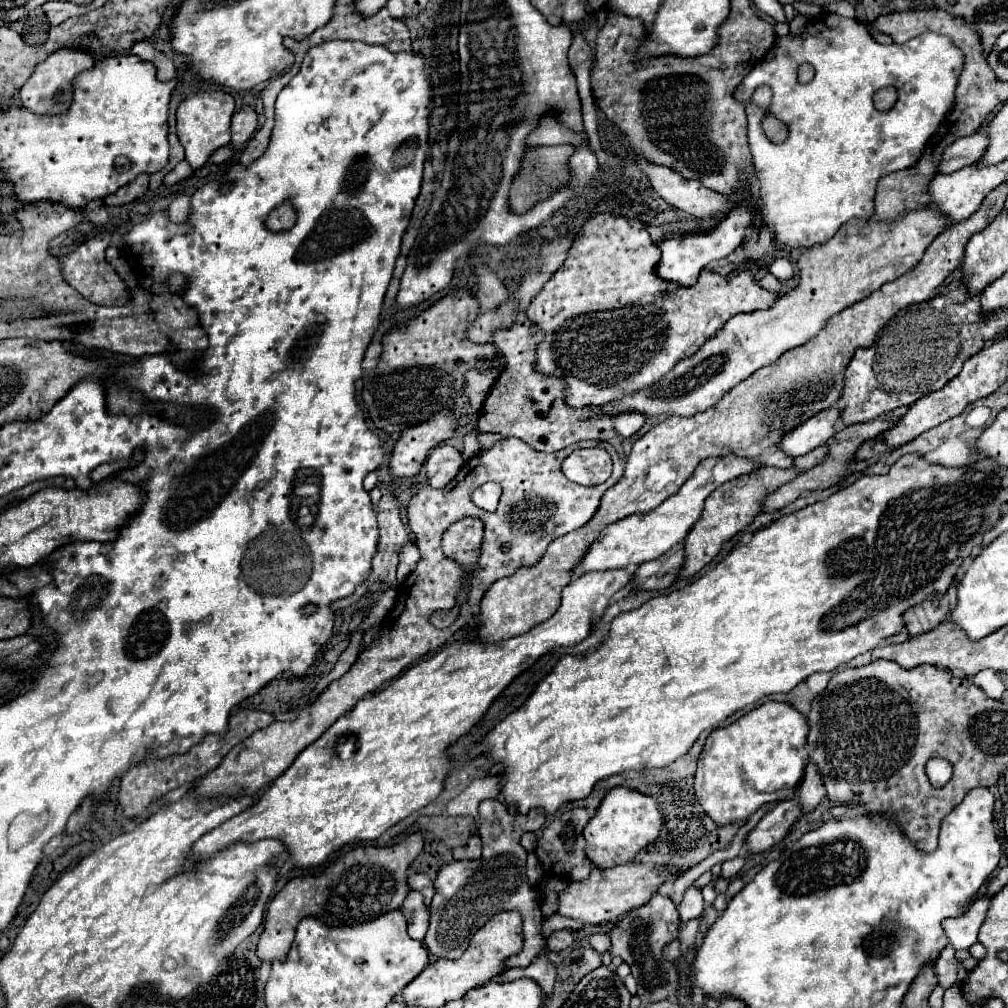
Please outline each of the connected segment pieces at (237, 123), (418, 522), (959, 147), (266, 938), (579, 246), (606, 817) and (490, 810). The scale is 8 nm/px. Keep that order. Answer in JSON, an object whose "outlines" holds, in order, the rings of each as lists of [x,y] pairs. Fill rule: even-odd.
{"outlines":[[[[242,106],[234,116],[232,116],[232,146],[238,148],[244,142],[252,138],[258,126],[258,114],[252,106]]],[[[506,438],[496,442],[490,450],[484,450],[474,458],[466,460],[460,472],[442,490],[424,486],[416,496],[410,498],[406,506],[408,526],[414,532],[422,558],[416,570],[410,572],[410,576],[398,588],[398,602],[386,620],[388,632],[382,632],[364,652],[360,652],[352,668],[342,678],[328,684],[328,688],[322,690],[312,700],[312,706],[308,702],[294,720],[272,722],[268,728],[262,728],[254,732],[250,738],[246,738],[244,742],[236,744],[236,748],[228,752],[228,756],[222,760],[222,764],[216,770],[196,780],[196,796],[238,796],[242,792],[254,794],[270,786],[308,744],[318,740],[322,732],[330,728],[342,714],[352,710],[352,706],[358,700],[378,690],[384,682],[396,678],[412,662],[436,650],[448,638],[452,638],[454,632],[468,626],[478,616],[482,596],[496,580],[512,576],[522,566],[536,564],[544,556],[544,550],[552,540],[576,528],[582,528],[596,514],[604,492],[622,478],[622,472],[624,472],[624,464],[620,462],[614,446],[608,442],[584,440],[564,450],[544,454],[530,448],[520,438]],[[594,446],[610,452],[614,460],[612,476],[602,486],[588,488],[588,486],[572,484],[560,470],[562,460],[576,448],[594,448]],[[490,480],[502,484],[502,496],[494,514],[484,512],[482,508],[474,506],[474,502],[470,500],[472,492]],[[468,516],[480,518],[484,522],[480,560],[472,570],[466,570],[462,564],[444,556],[440,544],[442,534],[456,520]],[[502,546],[508,546],[508,552],[502,552]],[[462,588],[466,588],[468,594],[460,608],[458,620],[446,630],[430,630],[432,612],[454,608]]],[[[976,132],[976,134],[966,136],[966,138],[958,138],[952,146],[948,146],[944,150],[938,172],[952,174],[964,166],[978,164],[978,160],[984,156],[986,148],[988,148],[988,136],[982,132]]],[[[420,832],[410,834],[400,844],[394,846],[356,846],[348,852],[342,852],[332,864],[328,864],[318,874],[306,874],[292,878],[268,904],[268,914],[264,922],[264,932],[258,942],[258,958],[272,962],[284,960],[296,926],[302,918],[314,916],[324,920],[328,926],[346,926],[346,924],[362,924],[374,920],[376,916],[400,908],[410,886],[406,882],[406,870],[420,854],[424,846],[424,838]]],[[[600,212],[584,222],[564,266],[544,284],[542,292],[528,306],[528,320],[544,332],[544,340],[536,350],[536,372],[560,376],[566,382],[566,404],[574,408],[602,406],[608,400],[620,400],[640,392],[668,374],[676,362],[692,356],[732,316],[764,310],[778,298],[774,292],[760,288],[750,272],[738,272],[726,278],[702,270],[692,288],[680,288],[678,284],[654,276],[658,260],[660,248],[652,242],[640,220]]],[[[612,788],[602,800],[590,824],[584,828],[586,856],[594,866],[602,870],[618,864],[628,864],[642,848],[646,848],[658,838],[660,826],[662,826],[662,818],[656,802],[650,796],[630,788]]],[[[484,800],[480,804],[480,838],[484,844],[482,858],[478,860],[452,860],[446,864],[436,880],[434,888],[436,894],[432,898],[430,906],[430,926],[424,938],[426,948],[430,954],[438,958],[456,960],[462,956],[462,952],[468,948],[468,942],[472,940],[474,932],[490,920],[494,914],[502,910],[518,910],[524,918],[524,948],[518,956],[512,956],[506,960],[510,968],[514,966],[528,966],[546,946],[546,938],[542,936],[542,894],[538,888],[530,886],[526,876],[526,850],[520,846],[520,836],[524,832],[522,824],[544,824],[546,812],[542,808],[536,808],[524,816],[520,812],[512,812],[504,804],[504,800]]]]}

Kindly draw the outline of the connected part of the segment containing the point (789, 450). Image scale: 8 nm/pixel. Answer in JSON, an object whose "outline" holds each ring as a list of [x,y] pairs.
{"outline":[[[840,406],[828,408],[828,410],[812,416],[812,420],[806,420],[802,426],[792,430],[790,434],[786,434],[778,446],[788,456],[794,456],[794,458],[808,454],[814,448],[824,446],[832,440],[832,436],[838,430],[836,428],[838,420],[840,420]]]}

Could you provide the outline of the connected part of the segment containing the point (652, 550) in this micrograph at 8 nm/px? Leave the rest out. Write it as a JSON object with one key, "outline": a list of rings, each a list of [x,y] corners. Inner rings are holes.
{"outline":[[[708,458],[704,460],[704,464],[700,464],[696,468],[696,472],[684,482],[684,486],[680,488],[678,494],[670,496],[668,500],[664,500],[658,508],[650,510],[648,514],[632,514],[628,518],[622,518],[614,524],[610,524],[608,528],[604,528],[604,536],[598,538],[592,548],[588,550],[588,554],[584,556],[582,564],[578,568],[574,568],[574,576],[580,578],[586,572],[594,572],[594,570],[616,570],[616,568],[636,568],[648,560],[656,560],[662,554],[670,552],[676,544],[682,544],[684,538],[688,536],[686,532],[690,532],[690,528],[698,522],[698,518],[702,516],[704,510],[704,502],[706,498],[724,482],[738,478],[742,474],[750,474],[754,470],[762,468],[762,464],[758,464],[756,460],[748,460],[748,458],[728,458],[728,464],[724,458]]]}

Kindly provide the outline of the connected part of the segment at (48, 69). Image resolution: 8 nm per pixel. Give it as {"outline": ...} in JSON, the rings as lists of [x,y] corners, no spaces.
{"outline":[[[60,48],[56,50],[56,54],[48,56],[44,62],[40,62],[36,66],[36,70],[32,72],[32,76],[28,78],[28,82],[22,86],[20,90],[20,98],[22,104],[38,114],[62,114],[70,108],[72,102],[72,80],[76,74],[80,74],[82,70],[90,70],[94,66],[94,58],[88,56],[88,52],[80,50],[80,48]]]}

